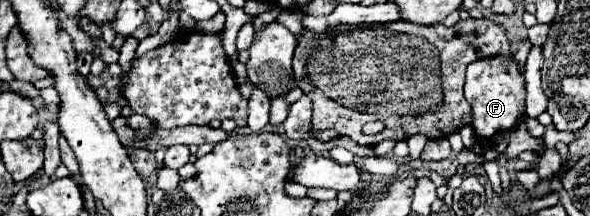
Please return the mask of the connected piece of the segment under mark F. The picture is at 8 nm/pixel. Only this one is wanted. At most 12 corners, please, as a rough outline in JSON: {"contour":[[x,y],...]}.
{"contour":[[515,59],[467,67],[473,131],[489,139],[513,129],[525,107]]}

